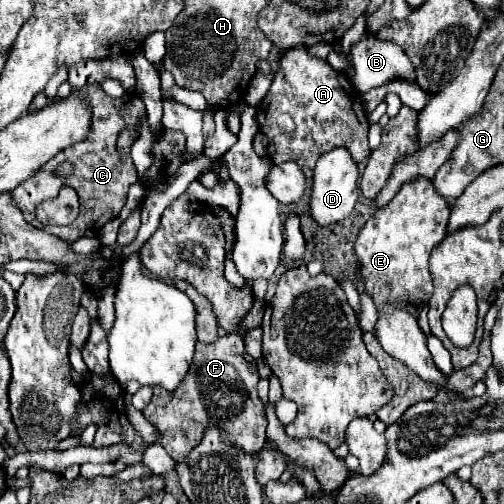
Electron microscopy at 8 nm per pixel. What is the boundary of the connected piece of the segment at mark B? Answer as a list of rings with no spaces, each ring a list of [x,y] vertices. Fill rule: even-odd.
[[[366,34],[354,44],[350,56],[356,70],[354,86],[362,94],[386,86],[392,80],[416,82],[416,70],[404,50],[392,42],[378,42],[372,34]]]

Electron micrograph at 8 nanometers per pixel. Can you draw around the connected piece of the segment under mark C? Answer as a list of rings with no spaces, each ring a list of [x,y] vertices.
[[[100,84],[84,86],[80,90],[80,94],[88,96],[90,104],[94,106],[90,134],[86,136],[84,142],[78,142],[78,144],[62,150],[58,156],[54,156],[42,168],[42,174],[46,172],[46,174],[52,176],[56,166],[62,164],[64,160],[68,160],[68,162],[72,162],[76,166],[74,172],[64,178],[64,186],[72,186],[78,192],[78,196],[80,196],[78,220],[74,220],[68,226],[42,226],[48,232],[52,232],[52,234],[56,234],[56,236],[60,236],[60,238],[64,238],[68,242],[76,242],[82,236],[98,236],[100,228],[106,222],[114,220],[120,214],[120,210],[124,208],[128,188],[130,188],[130,184],[134,184],[138,180],[138,174],[136,174],[132,158],[130,156],[122,156],[116,150],[116,142],[118,142],[120,132],[124,128],[134,128],[136,132],[140,132],[142,130],[142,120],[146,118],[146,108],[144,108],[144,102],[142,102],[142,98],[138,94],[126,92],[120,98],[110,98],[100,88]]]

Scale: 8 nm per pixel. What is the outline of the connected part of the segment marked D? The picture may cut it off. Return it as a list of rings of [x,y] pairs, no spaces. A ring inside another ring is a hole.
[[[334,148],[318,160],[318,164],[314,168],[314,186],[312,186],[312,198],[310,198],[310,212],[312,212],[312,218],[320,226],[328,226],[328,224],[344,220],[352,214],[352,210],[358,202],[358,196],[360,196],[358,178],[360,178],[358,164],[354,162],[354,158],[348,154],[346,148]]]

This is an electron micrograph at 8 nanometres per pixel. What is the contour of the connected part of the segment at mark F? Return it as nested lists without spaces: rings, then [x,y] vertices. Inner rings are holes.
[[[240,334],[218,338],[214,346],[198,342],[194,366],[190,366],[190,378],[182,382],[174,394],[166,394],[166,390],[154,390],[154,396],[142,414],[156,426],[156,442],[164,446],[174,460],[184,460],[202,440],[204,430],[212,424],[220,424],[226,432],[230,432],[234,444],[246,452],[258,452],[266,442],[268,424],[264,404],[256,394],[258,380],[260,376],[256,370],[256,360],[246,352],[244,338]]]

